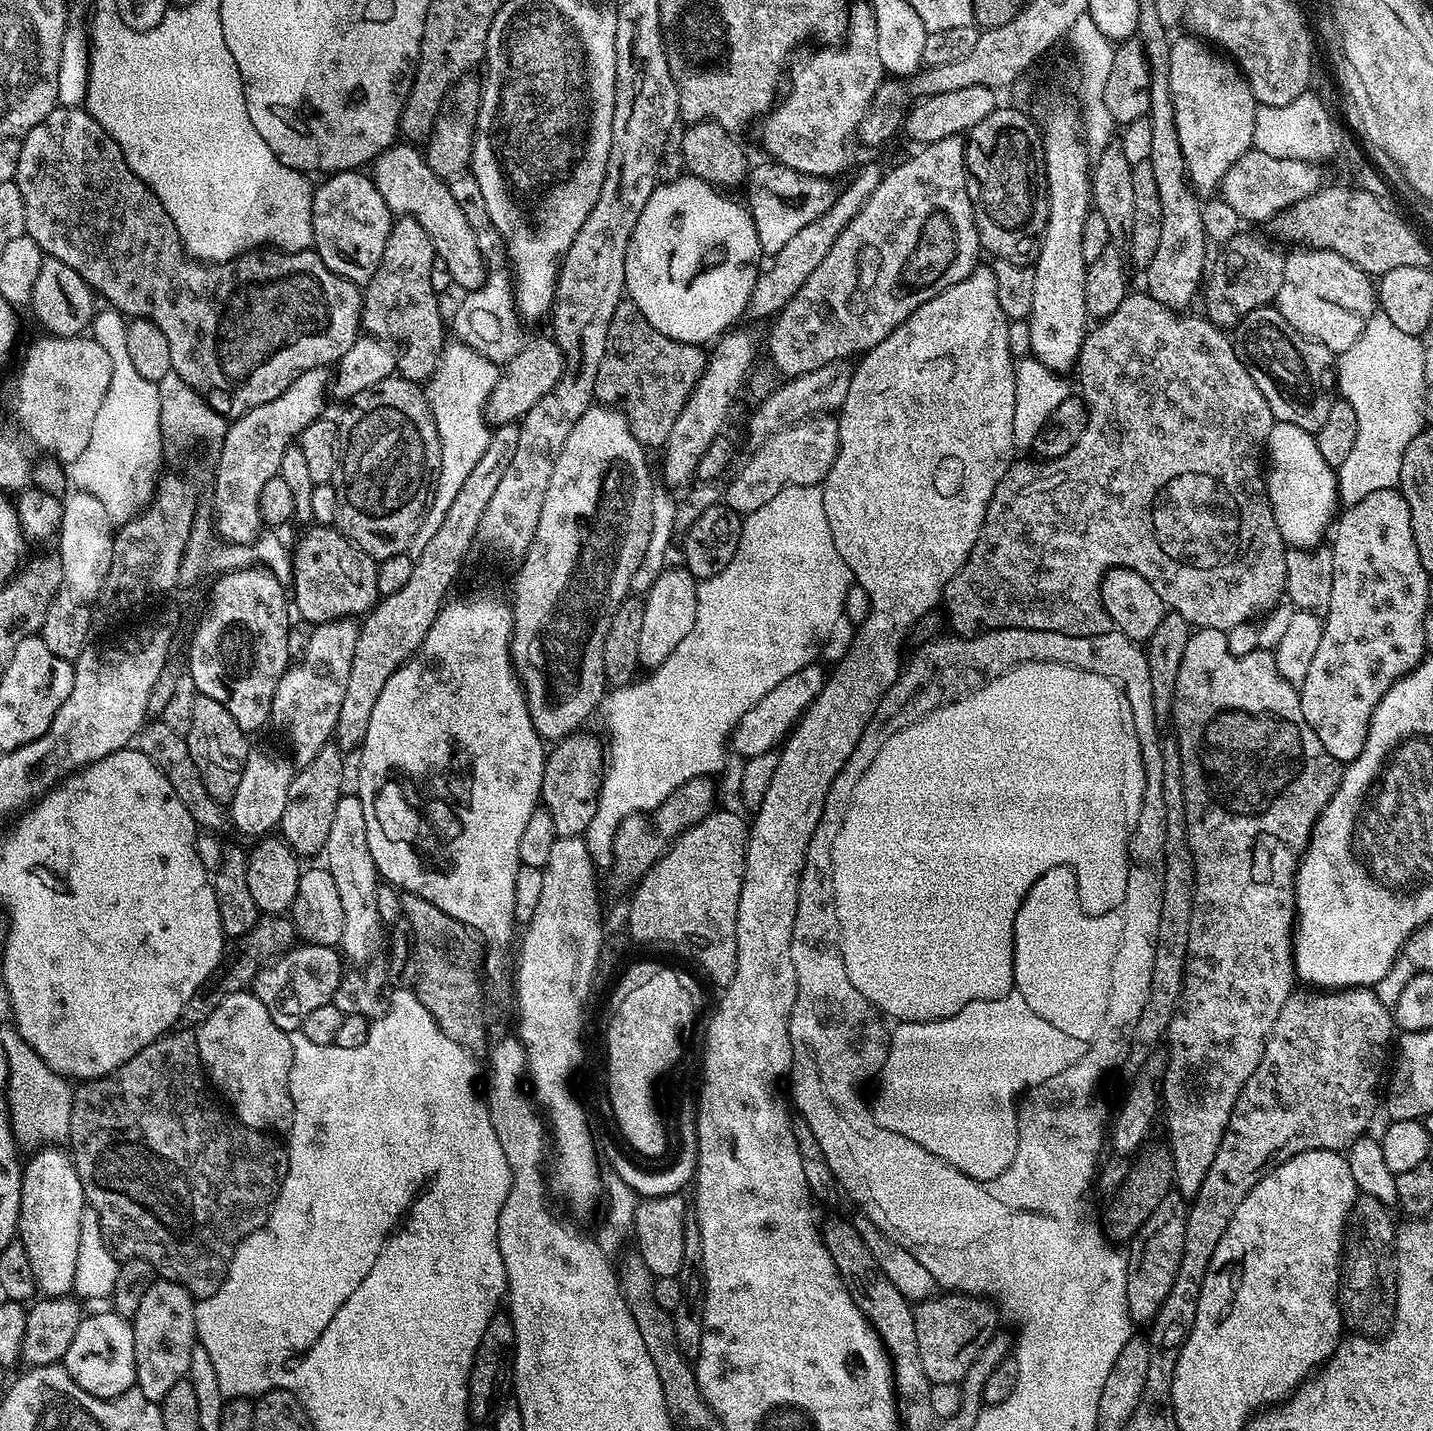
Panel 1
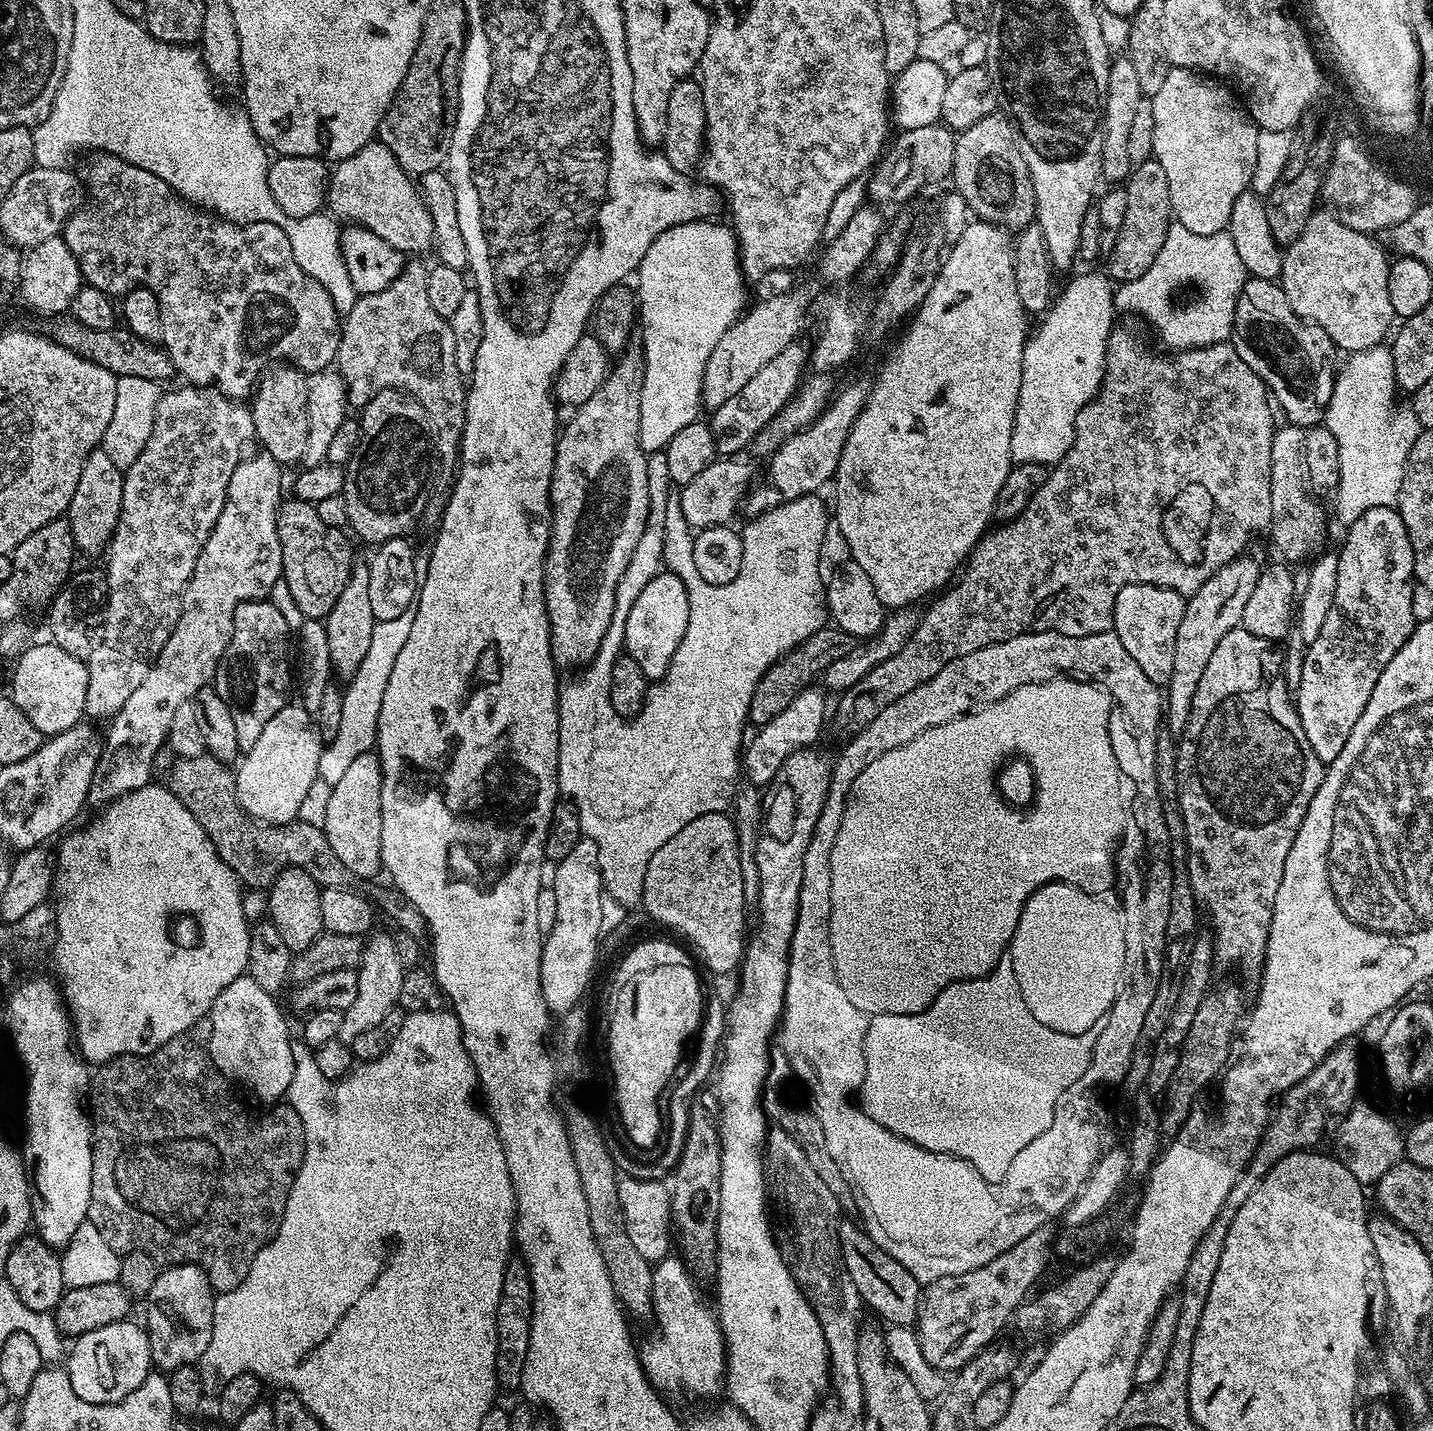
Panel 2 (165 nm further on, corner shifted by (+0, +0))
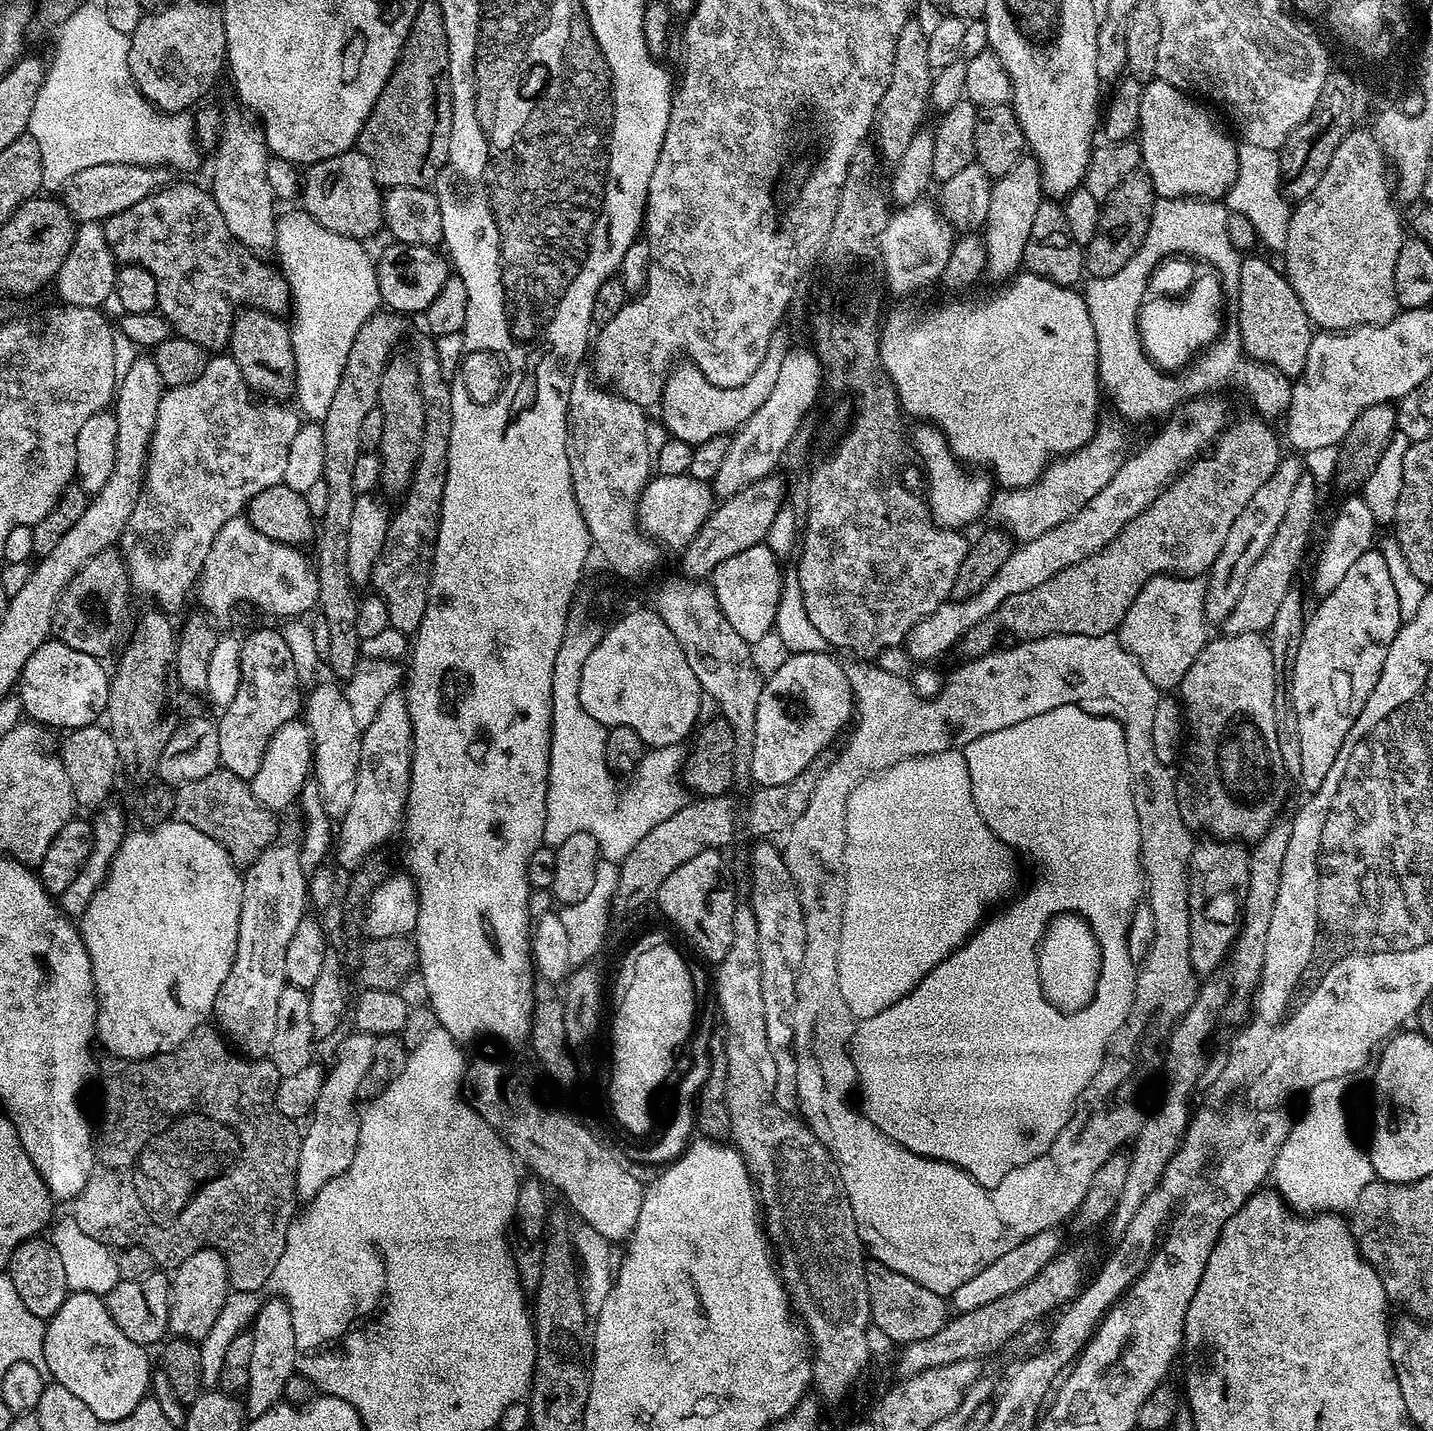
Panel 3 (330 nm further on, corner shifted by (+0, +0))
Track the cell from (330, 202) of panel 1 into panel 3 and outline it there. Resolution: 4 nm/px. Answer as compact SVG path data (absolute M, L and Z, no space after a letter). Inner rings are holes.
M392 242L389 245L375 261L380 299L391 311L401 314L409 314L408 312L422 314L450 274L449 261L441 253L440 257L436 250L421 244Z

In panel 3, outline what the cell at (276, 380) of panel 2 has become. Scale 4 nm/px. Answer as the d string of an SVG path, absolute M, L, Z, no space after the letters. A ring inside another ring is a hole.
M250 308L232 321L232 335L228 338L230 355L235 360L242 378L253 393L269 392L269 397L291 397L296 391L296 363L292 349L292 333L279 315Z

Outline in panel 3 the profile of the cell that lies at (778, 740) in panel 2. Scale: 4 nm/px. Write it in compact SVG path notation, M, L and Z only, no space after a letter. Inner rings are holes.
M827 651L820 653L798 653L789 655L776 668L776 673L764 681L762 698L758 698L758 718L755 727L754 758L751 779L759 787L778 786L790 782L802 770L814 762L819 752L825 751L836 731L854 716L854 684L846 678L844 665L836 661Z

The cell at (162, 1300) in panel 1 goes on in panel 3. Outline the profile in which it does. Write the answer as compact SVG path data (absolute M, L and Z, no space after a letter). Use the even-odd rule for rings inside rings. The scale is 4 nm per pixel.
M203 1248L190 1254L186 1262L176 1267L170 1280L168 1332L181 1340L204 1340L206 1334L210 1334L210 1326L214 1326L218 1314L222 1314L229 1291L228 1267L222 1254L213 1248Z

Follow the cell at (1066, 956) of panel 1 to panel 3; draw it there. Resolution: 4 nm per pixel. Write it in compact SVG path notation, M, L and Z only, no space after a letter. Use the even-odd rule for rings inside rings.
M1061 914L1048 921L1045 930L1044 938L1040 941L1038 949L1038 967L1040 970L1040 989L1044 992L1044 999L1051 1002L1057 1009L1065 1007L1066 1009L1077 1007L1078 984L1072 988L1072 1004L1066 998L1066 984L1074 984L1074 980L1097 980L1100 972L1101 951L1100 944L1096 941L1096 934L1092 931L1092 926L1089 921L1085 920L1079 914Z

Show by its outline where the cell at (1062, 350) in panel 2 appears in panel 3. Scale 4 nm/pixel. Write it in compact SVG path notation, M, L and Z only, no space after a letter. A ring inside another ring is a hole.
M1114 410L1109 411L1110 414L1104 415L1099 419L1100 432L1097 432L1092 436L1083 447L1076 450L1076 452L1065 455L1056 464L1051 463L1040 477L1033 482L1033 484L1024 485L1019 488L1000 488L997 489L989 499L988 514L992 516L1006 526L1014 524L1013 528L1016 528L1013 534L1011 534L1017 541L1023 542L1026 540L1033 540L1040 534L1044 534L1046 530L1052 529L1056 525L1060 525L1062 521L1068 520L1074 514L1078 512L1098 494L1099 490L1102 490L1106 486L1107 482L1110 482L1111 478L1121 467L1126 459L1126 452L1123 452L1126 444L1126 428L1127 425L1123 420L1123 417Z

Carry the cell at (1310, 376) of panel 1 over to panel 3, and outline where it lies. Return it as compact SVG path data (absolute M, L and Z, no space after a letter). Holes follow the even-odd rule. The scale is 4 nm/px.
M1245 255L1238 270L1238 326L1240 346L1258 364L1268 364L1284 376L1296 378L1303 373L1314 325L1309 320L1298 294L1279 267L1260 256Z

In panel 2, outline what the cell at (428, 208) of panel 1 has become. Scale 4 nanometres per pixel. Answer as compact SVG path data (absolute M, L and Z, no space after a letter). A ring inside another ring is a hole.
M382 143L367 144L362 146L362 150L358 150L358 154L350 154L350 158L335 161L328 178L326 208L337 221L351 222L353 225L370 230L378 234L382 242L390 242L390 246L405 254L424 254L420 252L426 251L427 248L429 251L433 247L434 222L430 218L430 210L420 196L417 181Z

